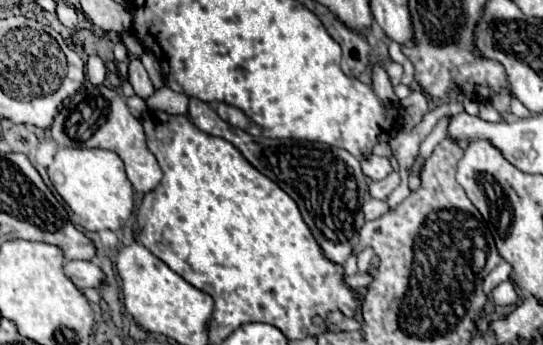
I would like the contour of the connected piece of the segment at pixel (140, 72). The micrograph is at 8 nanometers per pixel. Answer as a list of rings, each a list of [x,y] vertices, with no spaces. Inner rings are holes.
[[[132,60],[130,66],[128,66],[128,82],[132,84],[136,96],[140,96],[142,100],[148,100],[152,94],[154,94],[154,88],[152,88],[152,82],[142,66],[140,60]]]

